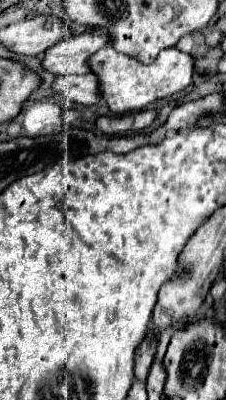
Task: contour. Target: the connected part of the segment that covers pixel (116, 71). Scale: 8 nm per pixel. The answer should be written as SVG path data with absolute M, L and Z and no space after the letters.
M106 45L90 57L88 65L90 65L92 75L98 77L98 87L100 87L98 93L106 101L106 107L112 113L142 111L150 103L188 87L192 81L192 73L194 73L194 59L188 53L178 51L176 47L170 47L162 53L158 53L154 63L142 65L140 61L136 61L124 53L118 53L116 49L112 49L112 45Z

